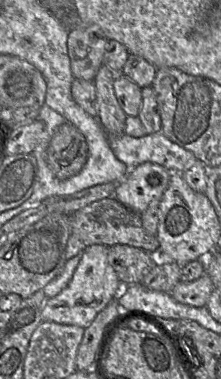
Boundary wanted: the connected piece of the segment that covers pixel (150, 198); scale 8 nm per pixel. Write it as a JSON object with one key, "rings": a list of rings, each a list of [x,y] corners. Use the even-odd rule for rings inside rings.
{"rings":[[[145,162],[130,168],[127,176],[119,182],[115,198],[132,211],[143,213],[151,204],[160,201],[170,178],[171,172],[163,166]]]}

